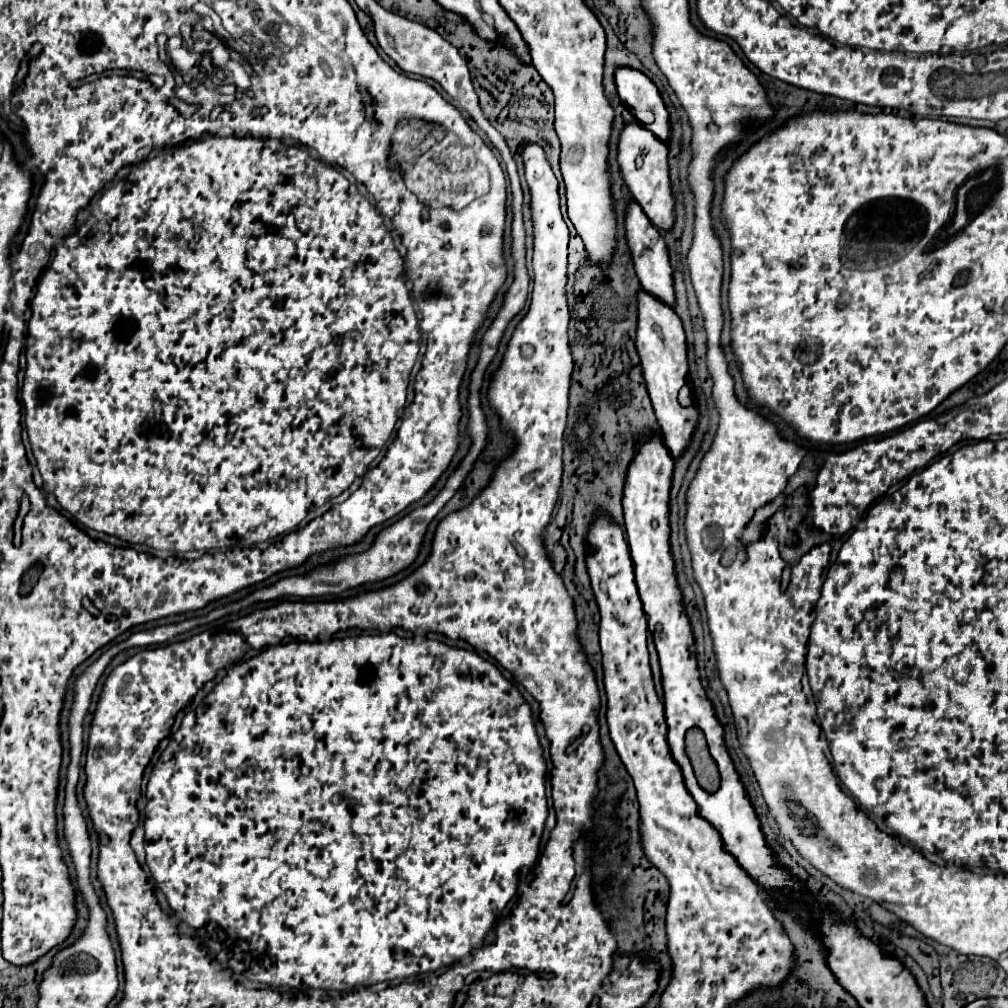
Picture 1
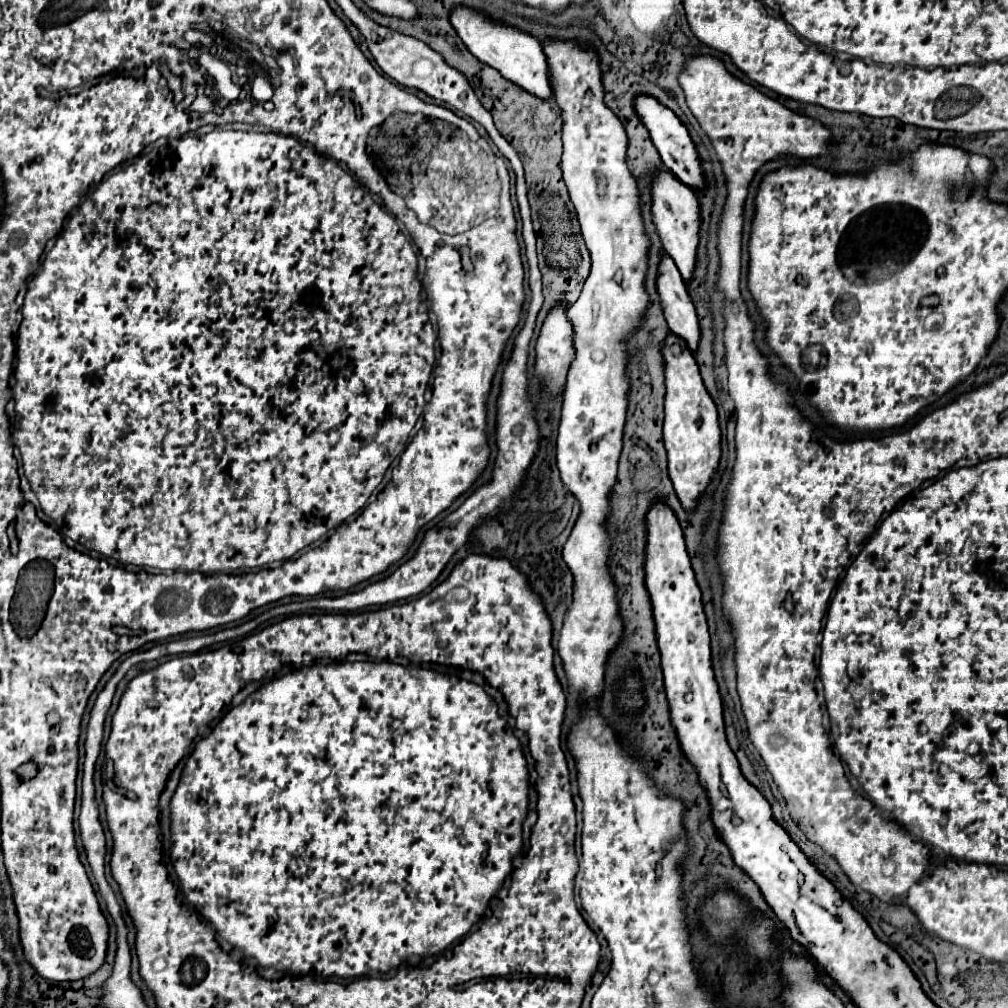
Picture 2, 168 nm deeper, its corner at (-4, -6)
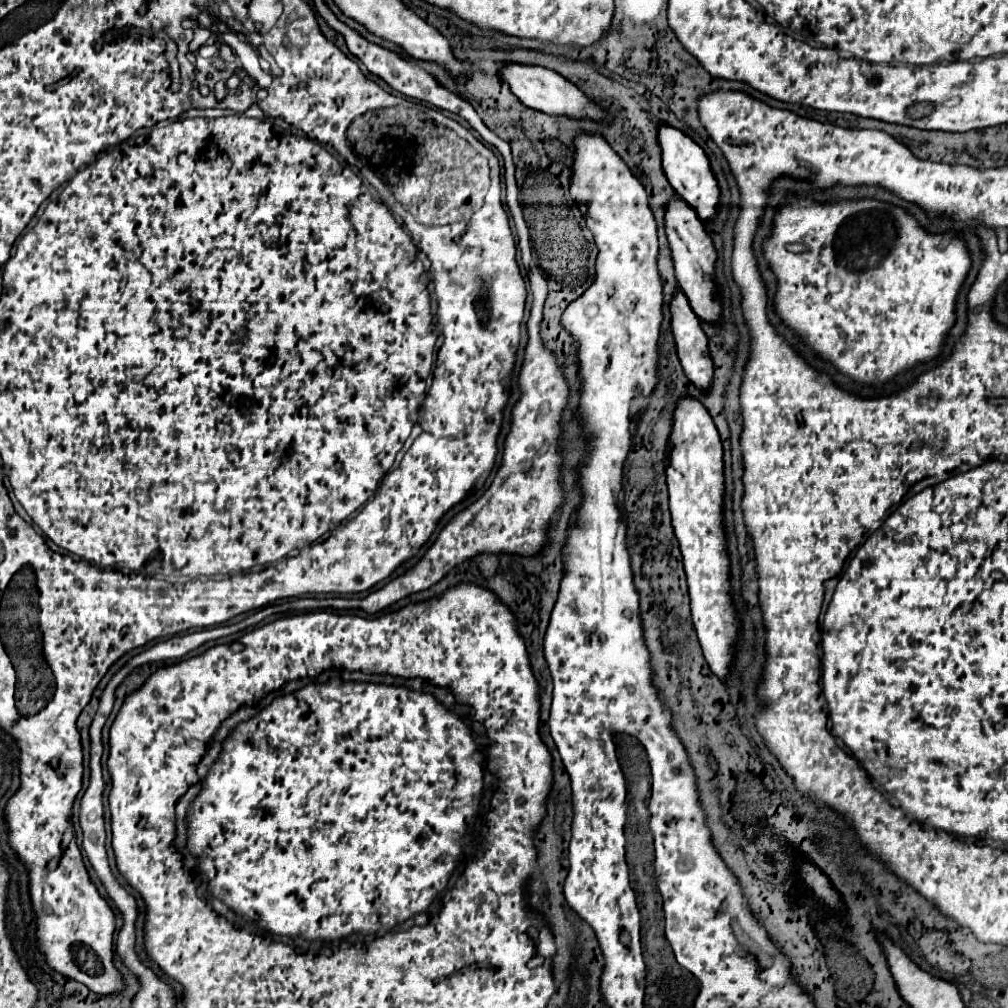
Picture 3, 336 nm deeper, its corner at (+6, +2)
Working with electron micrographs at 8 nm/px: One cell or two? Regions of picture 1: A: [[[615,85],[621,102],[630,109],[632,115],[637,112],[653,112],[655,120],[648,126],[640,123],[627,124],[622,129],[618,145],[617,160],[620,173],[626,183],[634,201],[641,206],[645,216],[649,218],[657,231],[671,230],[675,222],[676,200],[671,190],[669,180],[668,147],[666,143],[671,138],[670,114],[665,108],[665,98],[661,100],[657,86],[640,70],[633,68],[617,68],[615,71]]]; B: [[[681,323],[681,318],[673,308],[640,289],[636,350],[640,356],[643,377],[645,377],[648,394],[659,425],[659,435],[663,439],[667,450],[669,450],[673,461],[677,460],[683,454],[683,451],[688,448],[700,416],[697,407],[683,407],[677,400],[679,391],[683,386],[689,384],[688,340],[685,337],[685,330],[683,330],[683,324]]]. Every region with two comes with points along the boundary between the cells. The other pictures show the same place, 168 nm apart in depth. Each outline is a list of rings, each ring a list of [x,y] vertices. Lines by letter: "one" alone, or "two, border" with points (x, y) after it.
A: two, border (644, 127), (655, 136), (665, 143)
B: one

